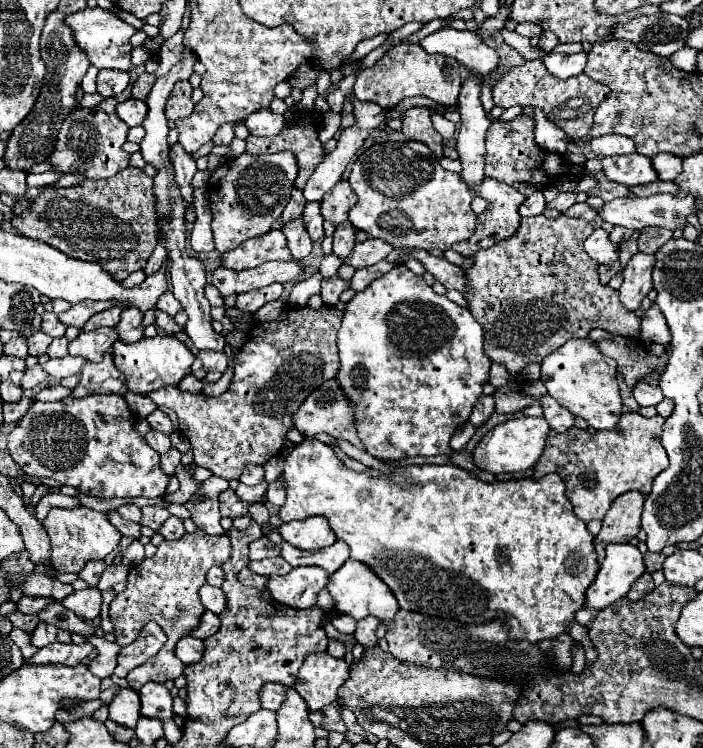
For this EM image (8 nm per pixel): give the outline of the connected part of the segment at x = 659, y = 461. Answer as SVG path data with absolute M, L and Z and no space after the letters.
M629 412L621 416L613 432L591 434L581 428L571 428L565 434L551 432L545 452L533 468L533 476L541 478L547 472L559 474L565 482L567 498L573 506L573 512L585 522L603 520L617 496L629 490L649 494L655 476L667 468L667 452L661 446L663 424L665 418L661 416L643 418L637 412Z

